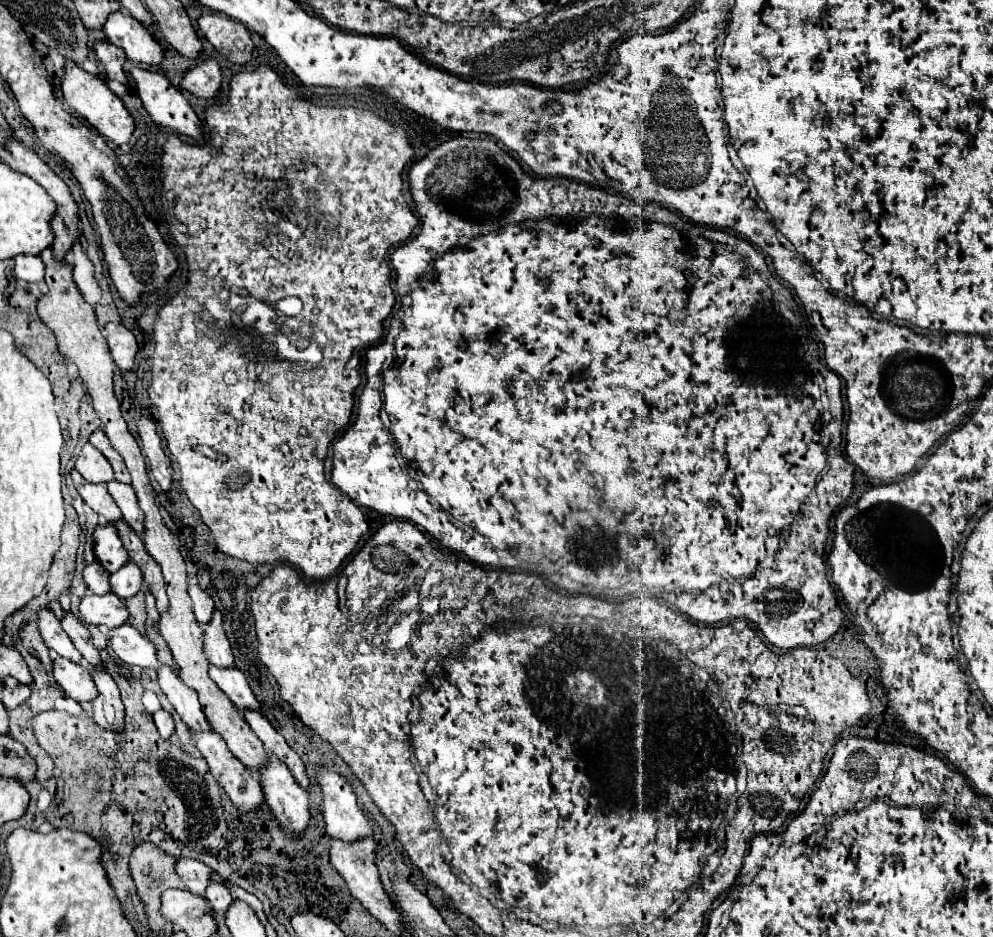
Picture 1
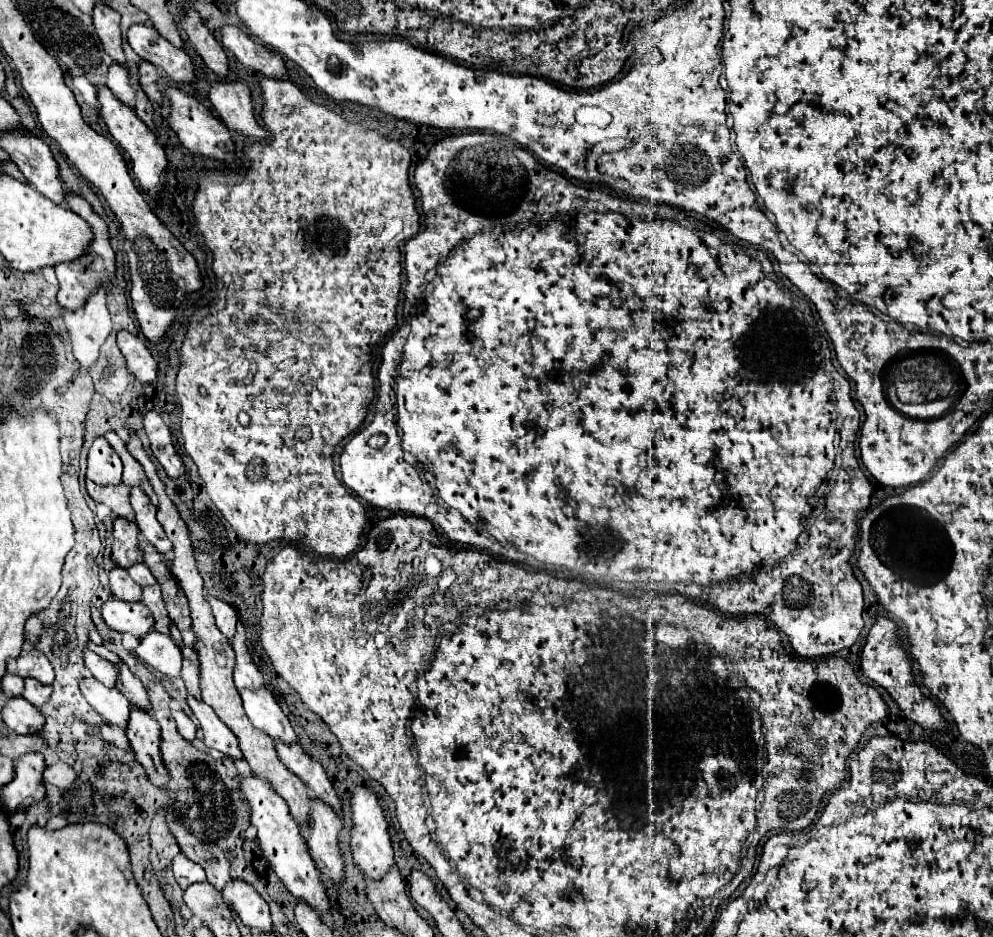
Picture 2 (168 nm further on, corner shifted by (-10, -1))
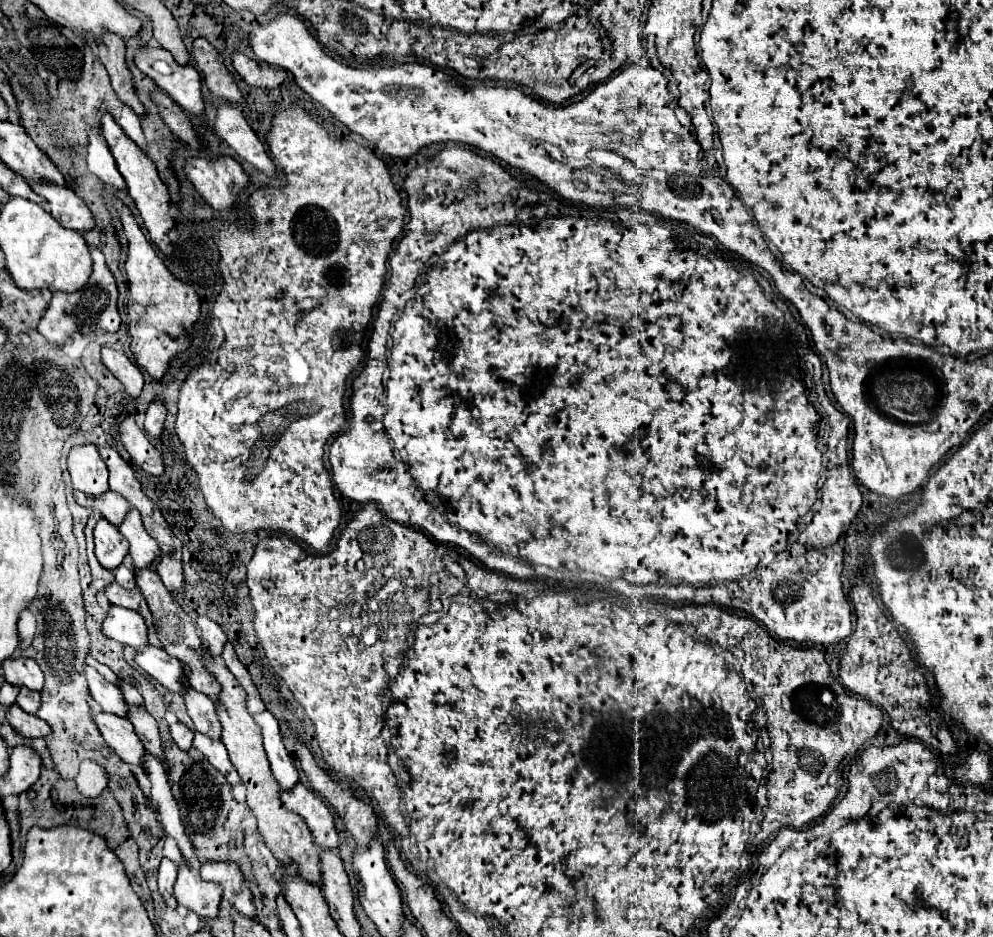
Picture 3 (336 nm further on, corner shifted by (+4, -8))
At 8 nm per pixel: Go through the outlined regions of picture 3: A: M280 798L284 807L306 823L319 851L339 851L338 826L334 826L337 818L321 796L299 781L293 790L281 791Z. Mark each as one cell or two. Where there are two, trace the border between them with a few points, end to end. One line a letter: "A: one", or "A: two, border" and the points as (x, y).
A: one

